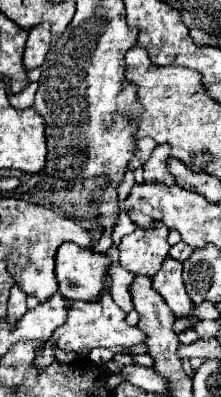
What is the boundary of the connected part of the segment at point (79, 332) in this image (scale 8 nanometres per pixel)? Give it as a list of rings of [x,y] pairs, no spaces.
[[[109,275],[105,278],[106,289],[97,298],[97,300],[91,300],[91,302],[73,302],[69,300],[67,302],[67,320],[61,328],[57,328],[51,338],[37,350],[35,354],[35,360],[33,360],[33,368],[37,372],[41,372],[43,368],[47,368],[49,364],[55,362],[55,350],[53,346],[57,346],[59,350],[63,352],[75,352],[77,356],[83,356],[85,352],[93,350],[93,348],[99,348],[99,346],[107,346],[107,348],[113,348],[113,346],[133,346],[133,344],[139,344],[143,342],[143,332],[137,328],[137,326],[129,326],[125,322],[125,312],[115,306],[115,302],[111,298],[109,291],[111,278]]]

